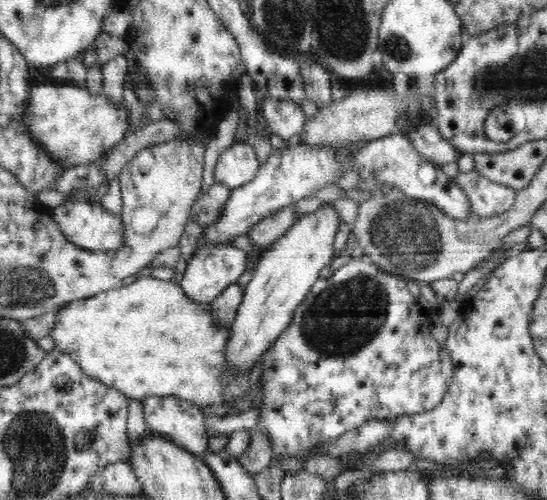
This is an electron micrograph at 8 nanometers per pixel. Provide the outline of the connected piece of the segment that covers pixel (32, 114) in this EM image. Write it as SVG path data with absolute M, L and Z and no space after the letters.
M31 84L25 109L24 123L30 137L63 167L97 162L129 133L129 115L123 104L115 104L103 94L93 95L78 85Z

